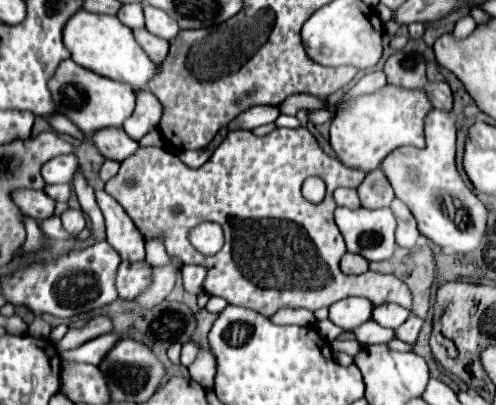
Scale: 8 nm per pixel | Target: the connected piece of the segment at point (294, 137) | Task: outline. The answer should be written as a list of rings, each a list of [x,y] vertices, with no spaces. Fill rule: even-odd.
[[[299,126],[295,130],[287,130],[287,128],[275,128],[271,134],[259,138],[247,130],[235,130],[235,132],[229,132],[227,138],[217,146],[217,150],[213,152],[213,156],[197,170],[185,166],[175,154],[163,150],[163,148],[139,148],[135,154],[131,154],[127,160],[121,162],[121,168],[119,168],[119,174],[115,178],[111,178],[107,184],[105,184],[105,192],[111,194],[121,206],[123,210],[127,212],[127,216],[133,220],[133,224],[137,226],[137,230],[141,232],[143,240],[153,240],[153,238],[161,238],[163,244],[165,244],[165,250],[169,256],[177,256],[183,264],[199,264],[203,268],[207,268],[207,276],[205,276],[205,282],[203,282],[203,290],[211,296],[221,296],[225,298],[229,304],[233,306],[243,306],[243,308],[249,308],[249,310],[255,310],[263,316],[273,316],[279,308],[305,308],[305,310],[319,310],[319,308],[329,308],[333,302],[339,302],[343,298],[349,298],[349,296],[361,296],[361,298],[367,298],[371,300],[375,306],[377,304],[387,304],[387,302],[393,302],[393,304],[399,304],[403,308],[411,308],[411,292],[409,288],[403,284],[403,280],[399,280],[397,276],[389,276],[389,274],[377,274],[377,272],[365,272],[365,274],[359,274],[359,276],[347,276],[339,270],[339,260],[343,256],[343,238],[335,238],[335,236],[341,236],[339,228],[335,226],[333,222],[333,210],[335,210],[335,200],[333,200],[333,190],[339,188],[339,186],[345,186],[345,188],[357,188],[365,178],[365,172],[361,170],[349,170],[345,168],[343,164],[339,164],[337,158],[333,156],[327,156],[321,146],[317,144],[317,140],[313,138],[313,134],[305,128],[305,126]],[[309,176],[317,176],[321,178],[325,184],[327,184],[327,194],[325,194],[325,200],[321,204],[311,204],[309,200],[303,198],[301,194],[301,186],[305,182],[305,178]],[[175,206],[181,206],[183,212],[181,214],[173,214],[173,208]],[[201,222],[217,222],[221,228],[223,228],[223,234],[225,234],[225,246],[215,254],[215,256],[203,256],[201,252],[197,252],[191,242],[189,242],[189,232],[201,224]]]

